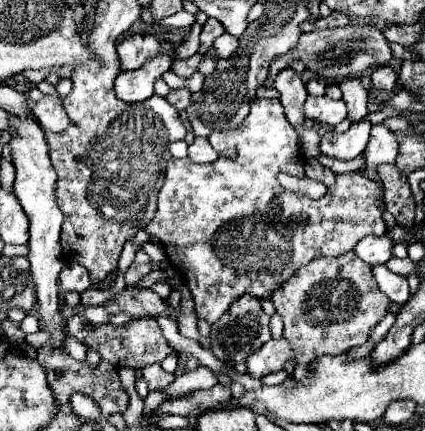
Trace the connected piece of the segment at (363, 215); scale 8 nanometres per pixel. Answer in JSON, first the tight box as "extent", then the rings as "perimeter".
{"extent":[145,99,387,323],"perimeter":[[[255,99],[251,111],[243,123],[227,131],[213,131],[209,135],[213,149],[225,151],[235,149],[235,159],[219,155],[213,163],[191,163],[185,159],[169,159],[165,171],[165,183],[159,191],[157,211],[153,221],[145,227],[149,235],[155,235],[169,263],[183,275],[185,285],[189,287],[195,313],[199,319],[209,323],[219,321],[219,317],[229,309],[229,305],[243,293],[251,293],[259,299],[269,299],[273,291],[281,289],[283,283],[301,267],[311,263],[317,257],[339,257],[353,249],[357,241],[369,235],[383,235],[387,225],[381,219],[379,199],[383,197],[383,185],[367,177],[357,177],[357,173],[345,173],[336,176],[335,185],[323,199],[309,199],[287,191],[279,185],[277,175],[287,173],[303,179],[303,153],[299,145],[297,131],[285,119],[283,107],[277,99]]]}

